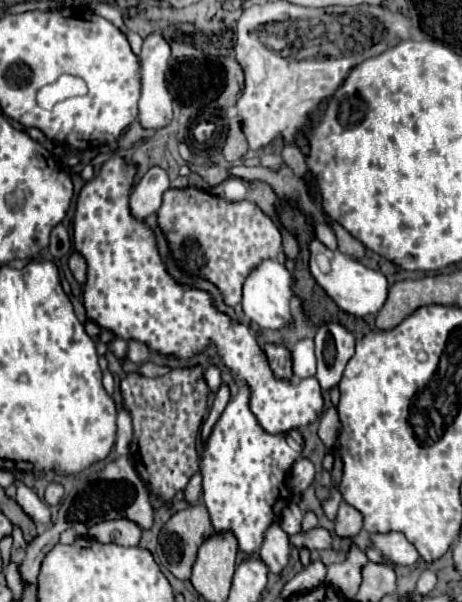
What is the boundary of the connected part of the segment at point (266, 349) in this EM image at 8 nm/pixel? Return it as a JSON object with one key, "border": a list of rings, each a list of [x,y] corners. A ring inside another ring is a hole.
{"border":[[[265,343],[261,345],[269,367],[277,379],[291,379],[293,377],[293,363],[291,363],[291,349],[285,343]]]}

